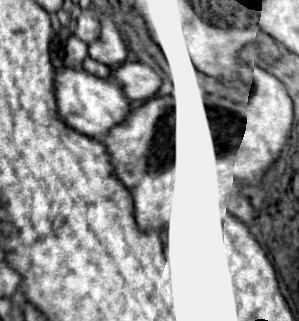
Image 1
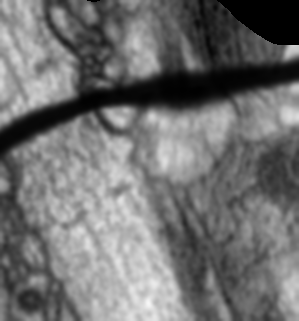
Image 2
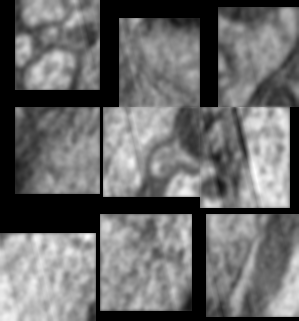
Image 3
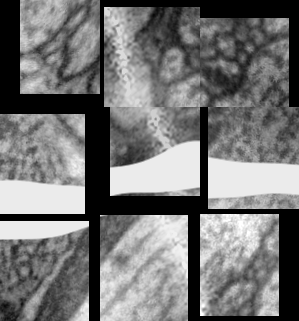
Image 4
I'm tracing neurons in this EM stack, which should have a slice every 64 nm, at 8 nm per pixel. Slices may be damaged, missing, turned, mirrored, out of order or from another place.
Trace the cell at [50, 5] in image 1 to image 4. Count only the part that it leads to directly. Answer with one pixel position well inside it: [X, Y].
[278, 24]

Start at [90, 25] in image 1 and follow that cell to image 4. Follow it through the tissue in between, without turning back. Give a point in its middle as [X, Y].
[226, 45]

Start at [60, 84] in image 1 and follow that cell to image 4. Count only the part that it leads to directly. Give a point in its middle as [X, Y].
[190, 101]

